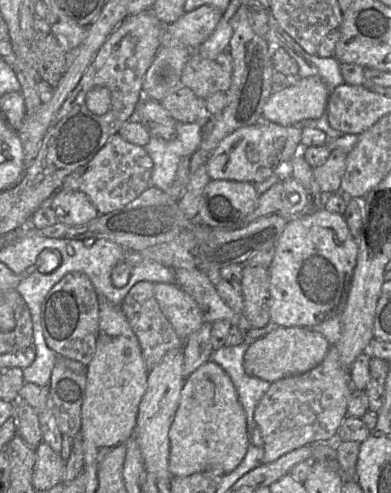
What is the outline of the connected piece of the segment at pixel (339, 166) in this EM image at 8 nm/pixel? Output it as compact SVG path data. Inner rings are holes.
M334 148L323 164L313 168L315 180L323 194L340 192L346 160L347 153L342 149Z

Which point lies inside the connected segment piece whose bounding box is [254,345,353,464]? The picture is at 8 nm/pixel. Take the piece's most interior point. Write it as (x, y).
(305, 409)

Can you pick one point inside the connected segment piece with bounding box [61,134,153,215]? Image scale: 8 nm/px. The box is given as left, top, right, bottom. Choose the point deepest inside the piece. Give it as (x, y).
(120, 171)

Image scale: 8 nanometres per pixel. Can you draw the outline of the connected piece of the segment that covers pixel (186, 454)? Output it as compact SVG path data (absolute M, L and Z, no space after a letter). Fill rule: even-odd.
M205 362L186 377L168 436L172 476L189 476L206 470L228 474L245 457L250 445L246 415L230 377L215 362Z

